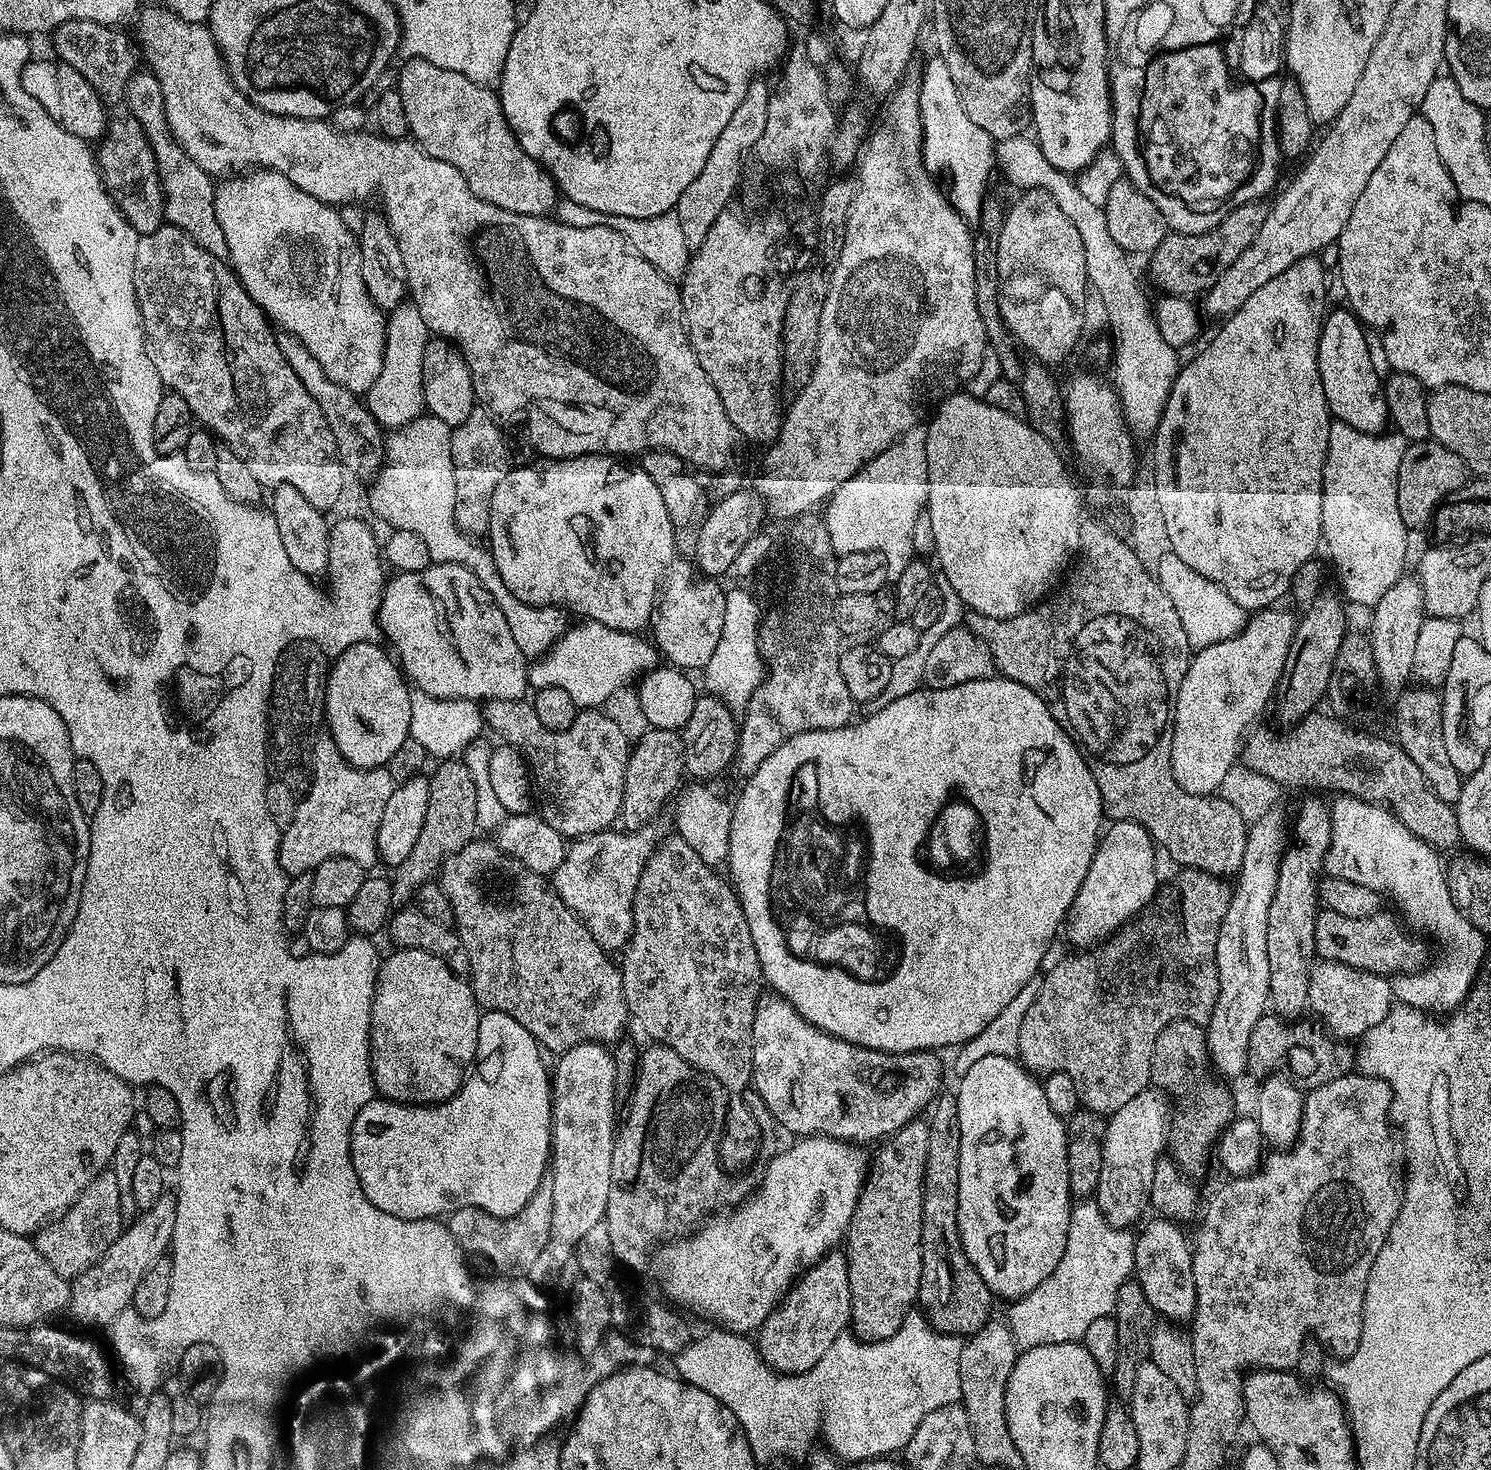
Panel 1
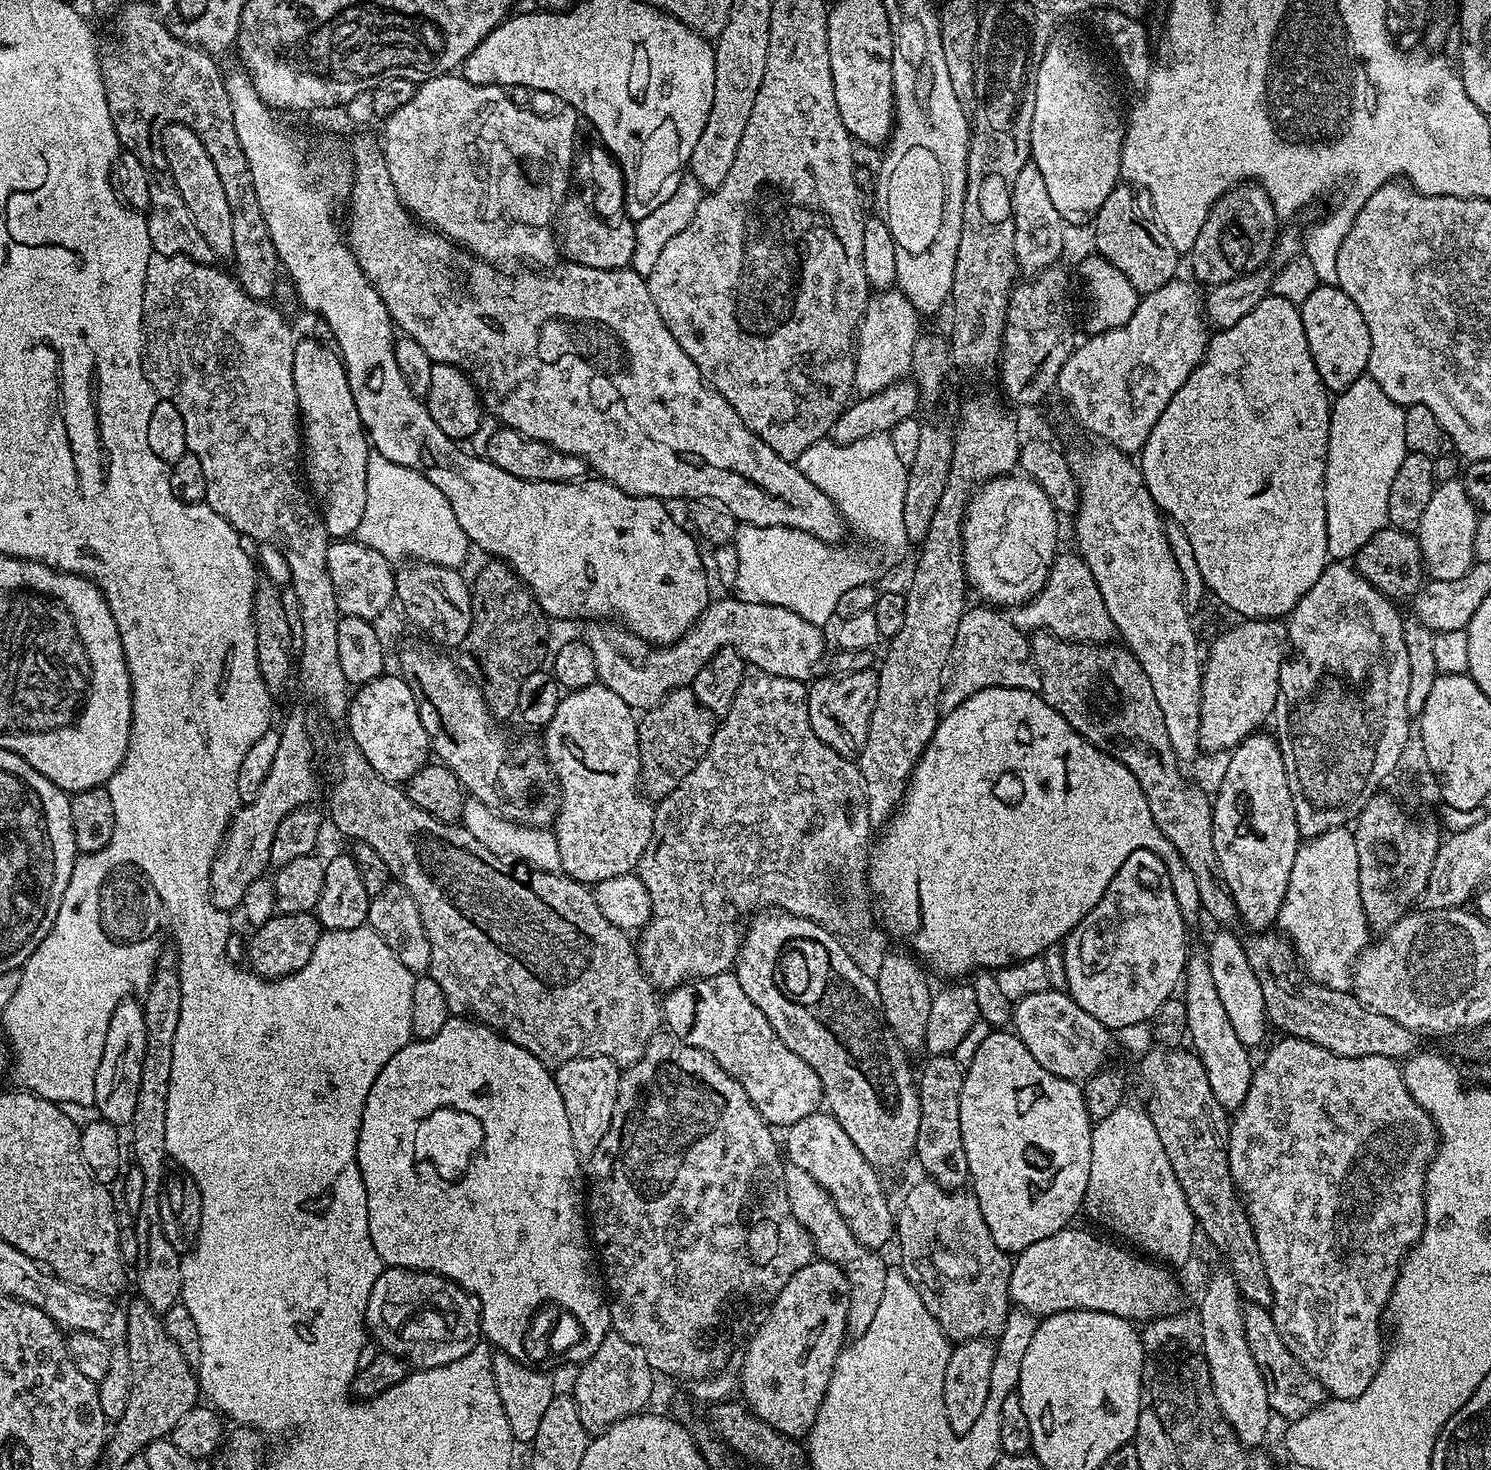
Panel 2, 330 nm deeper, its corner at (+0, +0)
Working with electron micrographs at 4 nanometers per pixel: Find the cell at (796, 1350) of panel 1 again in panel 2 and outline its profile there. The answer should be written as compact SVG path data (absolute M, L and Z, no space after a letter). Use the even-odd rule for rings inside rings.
M824 1110L787 1125L785 1132L788 1133L782 1136L782 1148L787 1163L802 1166L818 1186L827 1190L834 1206L838 1206L838 1214L846 1218L846 1226L854 1230L854 1238L858 1238L858 1242L867 1248L883 1249L883 1244L894 1236L894 1208L884 1197L881 1173L862 1158L862 1150L850 1142L850 1134L846 1134L840 1123Z

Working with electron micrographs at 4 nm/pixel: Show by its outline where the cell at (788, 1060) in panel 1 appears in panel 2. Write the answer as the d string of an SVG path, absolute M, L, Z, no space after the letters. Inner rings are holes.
M731 971L705 980L689 980L665 996L668 997L662 1000L662 1020L667 1031L710 1054L746 1090L750 1102L754 1102L769 1125L793 1124L821 1107L824 1091L818 1074L774 1034L766 1014L746 998L746 990L738 986L738 978Z

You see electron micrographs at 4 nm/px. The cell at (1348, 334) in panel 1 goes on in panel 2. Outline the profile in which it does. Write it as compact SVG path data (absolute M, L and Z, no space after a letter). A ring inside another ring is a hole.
M1320 284L1298 307L1302 326L1306 330L1306 342L1310 346L1310 358L1314 358L1314 366L1318 370L1325 388L1332 394L1344 392L1346 386L1350 386L1350 382L1354 382L1368 371L1370 330L1366 330L1366 321L1362 319L1358 306L1354 306L1352 299L1339 286Z

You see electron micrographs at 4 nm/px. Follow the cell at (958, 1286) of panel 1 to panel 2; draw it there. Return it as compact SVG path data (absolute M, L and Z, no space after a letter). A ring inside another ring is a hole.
M952 1054L929 1055L924 1069L918 1072L920 1093L920 1121L916 1139L915 1159L924 1167L923 1175L935 1180L938 1186L960 1190L969 1183L966 1146L962 1146L962 1122L960 1121L960 1095L965 1069Z

